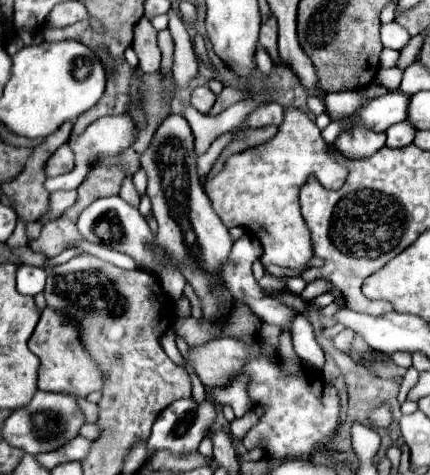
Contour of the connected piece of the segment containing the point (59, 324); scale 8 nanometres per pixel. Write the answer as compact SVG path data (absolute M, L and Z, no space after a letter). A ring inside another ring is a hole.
M46 306L42 310L40 322L28 342L28 348L40 358L38 370L38 388L44 392L66 392L76 396L86 396L94 390L102 390L104 376L94 358L86 352L80 336L80 328L70 320L70 316L62 316L62 312L54 312L54 308Z

